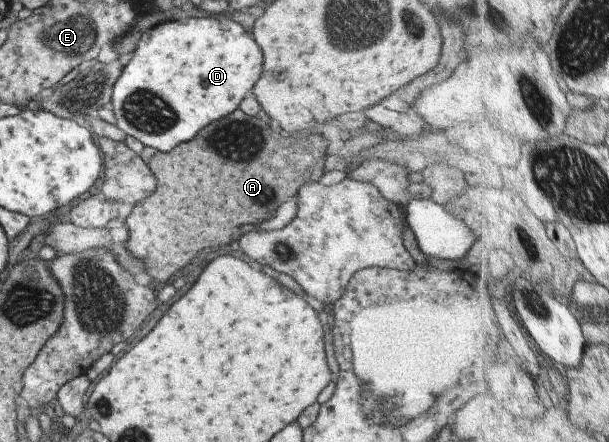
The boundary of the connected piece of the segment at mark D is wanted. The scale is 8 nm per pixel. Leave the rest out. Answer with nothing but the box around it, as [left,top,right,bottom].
[110,17,262,153]

